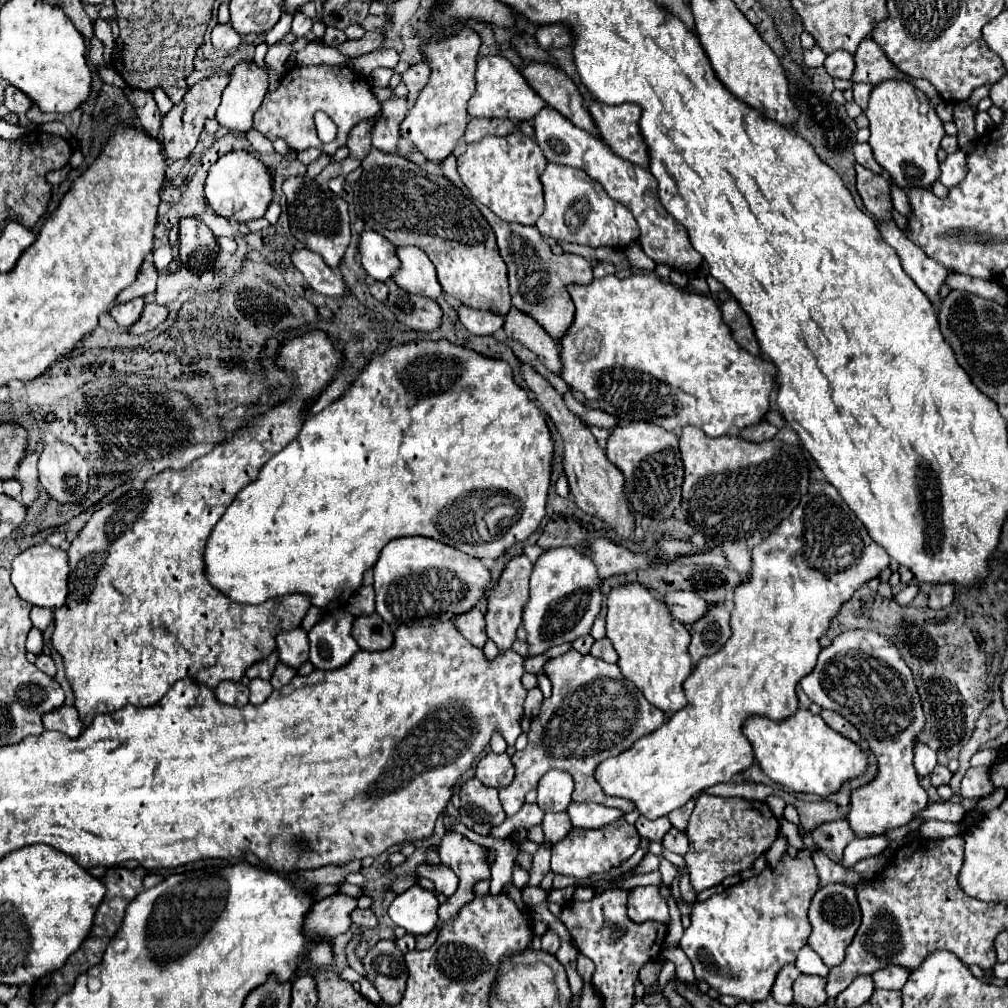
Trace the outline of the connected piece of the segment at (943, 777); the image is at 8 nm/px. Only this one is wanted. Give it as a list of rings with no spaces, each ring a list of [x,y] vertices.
[[[936,765],[934,771],[932,771],[932,775],[930,775],[930,781],[932,781],[934,787],[938,787],[942,783],[950,783],[950,779],[952,779],[952,773],[944,765]]]

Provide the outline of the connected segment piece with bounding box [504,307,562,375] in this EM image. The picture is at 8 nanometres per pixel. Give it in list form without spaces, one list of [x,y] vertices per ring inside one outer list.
[[[512,307],[506,315],[506,323],[504,323],[504,333],[522,343],[526,349],[530,349],[532,353],[538,355],[540,363],[560,375],[562,373],[562,359],[560,359],[560,347],[556,341],[550,339],[550,335],[538,327],[538,323],[534,319],[530,319],[526,313],[518,311],[516,307]]]

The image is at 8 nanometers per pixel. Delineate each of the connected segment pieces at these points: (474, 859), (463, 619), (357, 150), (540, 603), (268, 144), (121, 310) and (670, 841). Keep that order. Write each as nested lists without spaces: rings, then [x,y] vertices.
[[[456,831],[444,835],[438,851],[442,863],[452,867],[452,871],[460,879],[458,891],[452,897],[448,897],[448,901],[444,901],[438,909],[440,923],[444,923],[474,899],[472,885],[476,881],[490,879],[490,865],[484,859],[486,857],[484,847],[472,843],[470,839],[466,839]]]
[[[472,609],[470,613],[462,613],[454,619],[458,631],[474,645],[474,647],[484,647],[484,643],[488,641],[486,635],[486,621],[484,621],[484,613],[480,609]]]
[[[368,119],[368,121],[358,123],[350,131],[348,143],[346,143],[346,147],[350,149],[350,157],[362,161],[370,153],[370,149],[372,149],[372,141],[370,141],[372,139],[372,125],[374,125],[374,119]]]
[[[574,547],[546,551],[534,565],[530,579],[530,601],[524,607],[524,629],[528,633],[530,655],[540,655],[554,645],[576,641],[590,633],[602,609],[602,581],[592,559]]]
[[[250,129],[250,131],[246,133],[246,137],[248,137],[248,141],[252,143],[252,147],[254,147],[254,149],[256,149],[260,155],[270,155],[270,153],[274,153],[272,141],[270,141],[268,137],[264,137],[260,131]]]
[[[138,297],[138,299],[132,299],[130,303],[114,305],[114,307],[110,309],[110,315],[114,317],[114,321],[116,321],[120,327],[128,329],[130,325],[134,325],[134,323],[140,319],[142,307],[144,307],[144,299]]]
[[[672,827],[664,837],[662,837],[662,845],[668,851],[674,851],[678,855],[686,855],[688,851],[688,837],[684,831],[678,831],[676,827]]]

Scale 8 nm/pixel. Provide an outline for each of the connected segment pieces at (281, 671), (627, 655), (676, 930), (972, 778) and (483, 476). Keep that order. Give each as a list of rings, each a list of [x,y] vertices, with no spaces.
[[[278,663],[276,665],[276,671],[274,671],[274,675],[272,675],[272,687],[274,689],[282,689],[286,683],[290,683],[292,681],[292,677],[296,675],[296,671],[294,669],[290,669],[288,665],[284,665],[284,663]]]
[[[626,583],[612,589],[606,605],[606,635],[618,653],[618,667],[622,675],[632,681],[644,693],[644,697],[666,715],[686,707],[688,701],[684,697],[682,683],[692,673],[692,659],[688,655],[688,629],[678,623],[666,611],[664,603],[660,603],[660,599],[640,583]]]
[[[670,899],[668,901],[668,909],[670,909],[670,925],[668,925],[668,935],[666,935],[666,945],[678,945],[682,933],[684,933],[684,927],[680,923],[680,909],[676,905],[676,899]]]
[[[970,767],[962,779],[962,797],[980,799],[994,791],[994,785],[988,777],[988,767]]]
[[[448,339],[440,341],[410,341],[402,345],[392,345],[380,355],[372,355],[366,367],[360,371],[356,381],[332,401],[324,411],[310,415],[298,437],[276,453],[260,471],[258,479],[238,491],[232,505],[226,509],[222,519],[216,523],[208,545],[206,545],[206,575],[210,583],[220,589],[224,595],[242,605],[258,605],[272,597],[284,597],[288,593],[308,593],[312,605],[334,611],[348,603],[348,599],[360,589],[364,573],[374,567],[384,545],[398,537],[422,535],[438,539],[446,545],[452,545],[470,557],[492,559],[496,561],[516,543],[526,541],[542,523],[546,515],[546,495],[550,487],[554,459],[554,439],[546,425],[546,419],[538,407],[528,399],[526,391],[514,381],[512,367],[502,359],[486,357],[474,349],[454,345]]]

